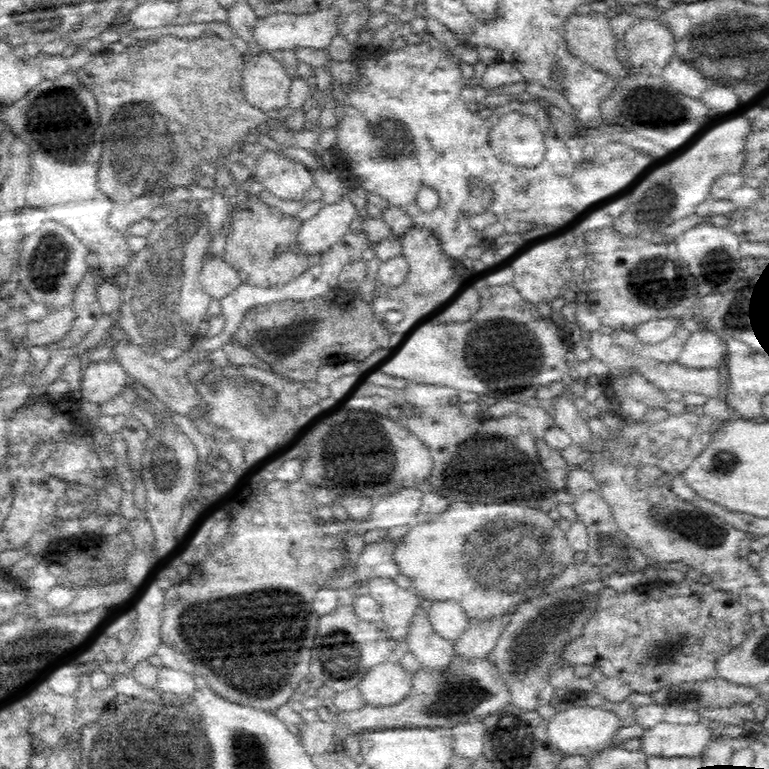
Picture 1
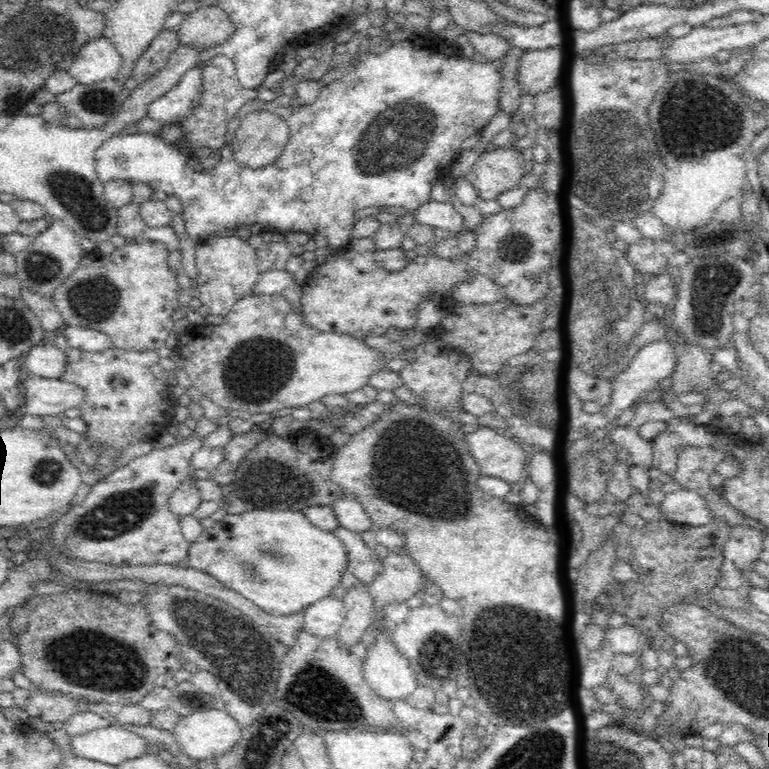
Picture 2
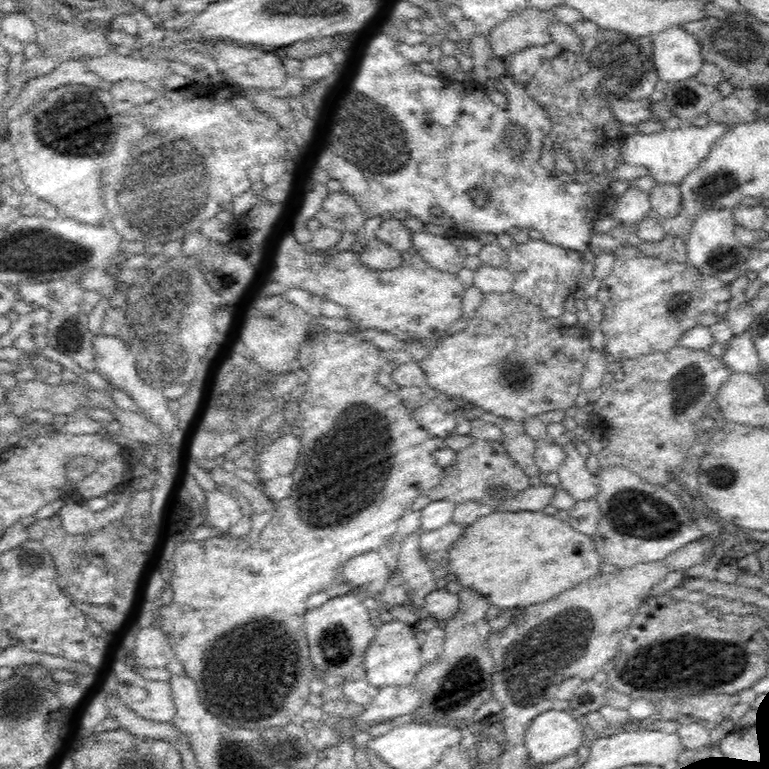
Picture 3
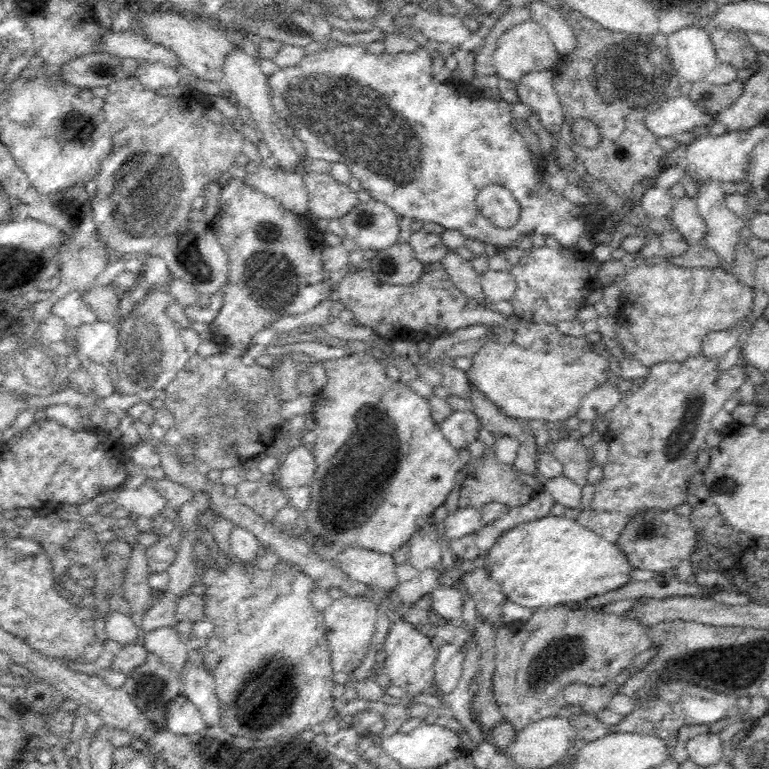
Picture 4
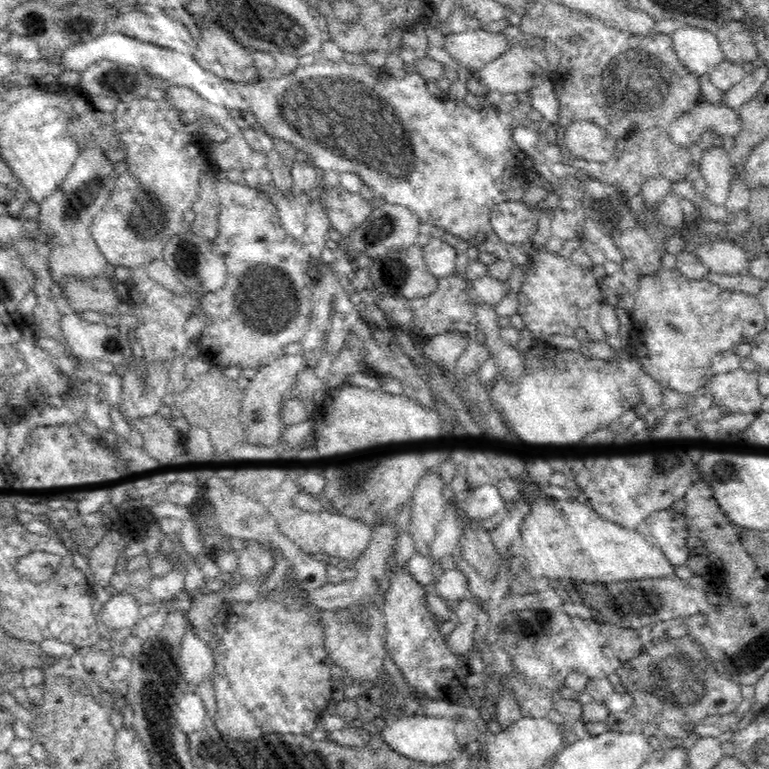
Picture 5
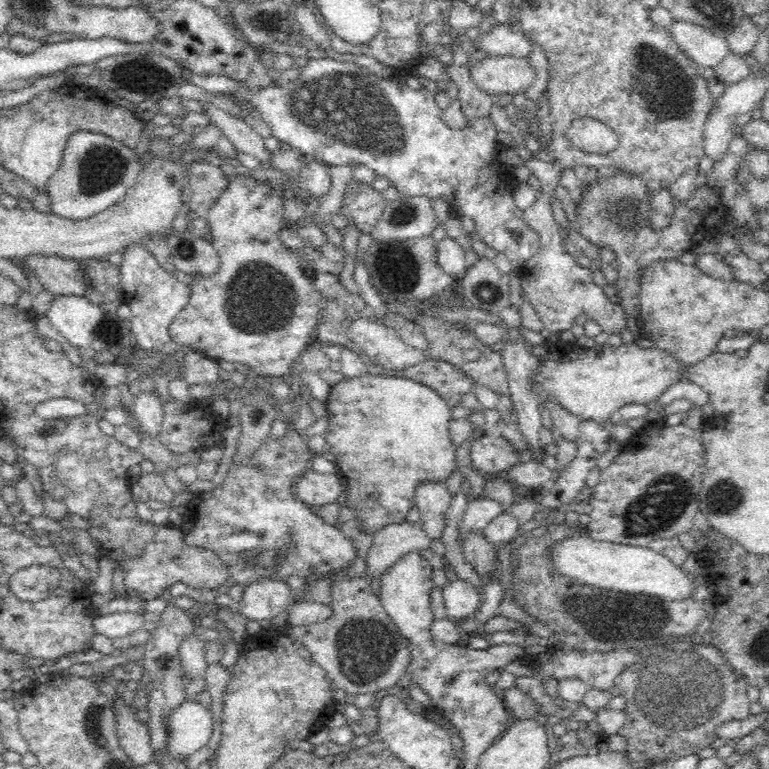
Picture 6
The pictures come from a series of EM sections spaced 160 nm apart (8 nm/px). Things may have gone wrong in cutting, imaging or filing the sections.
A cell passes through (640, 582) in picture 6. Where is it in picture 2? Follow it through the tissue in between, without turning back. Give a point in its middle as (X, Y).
(279, 562)

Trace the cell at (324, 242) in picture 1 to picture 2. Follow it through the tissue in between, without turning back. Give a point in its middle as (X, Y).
(440, 216)

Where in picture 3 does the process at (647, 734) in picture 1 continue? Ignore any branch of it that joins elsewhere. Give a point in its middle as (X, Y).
(653, 748)

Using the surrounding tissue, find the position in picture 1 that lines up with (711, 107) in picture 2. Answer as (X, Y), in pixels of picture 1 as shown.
(46, 109)

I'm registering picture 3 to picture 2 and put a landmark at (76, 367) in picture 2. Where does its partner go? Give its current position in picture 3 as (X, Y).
(691, 364)

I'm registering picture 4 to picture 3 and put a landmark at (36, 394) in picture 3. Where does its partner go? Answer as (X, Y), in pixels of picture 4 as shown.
(24, 389)

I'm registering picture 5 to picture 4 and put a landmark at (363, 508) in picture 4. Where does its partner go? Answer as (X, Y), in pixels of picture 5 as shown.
(362, 486)

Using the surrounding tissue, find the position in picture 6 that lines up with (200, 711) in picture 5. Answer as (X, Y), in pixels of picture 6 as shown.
(200, 721)

